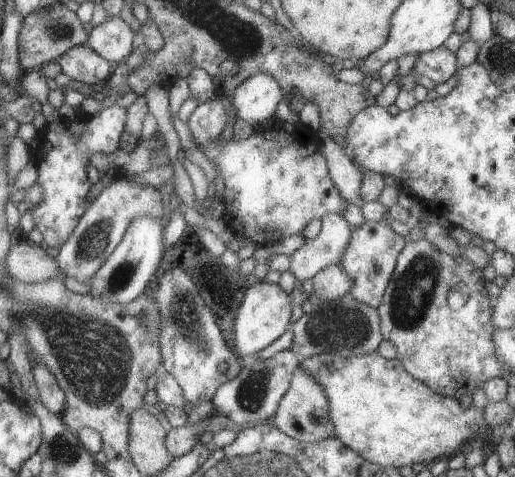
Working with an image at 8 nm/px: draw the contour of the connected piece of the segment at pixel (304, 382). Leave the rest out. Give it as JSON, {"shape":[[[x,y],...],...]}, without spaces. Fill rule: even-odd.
{"shape":[[[301,365],[295,367],[289,388],[279,401],[271,421],[282,433],[297,439],[299,442],[316,443],[336,436],[326,392],[322,389],[318,380],[313,375],[306,373]]]}

